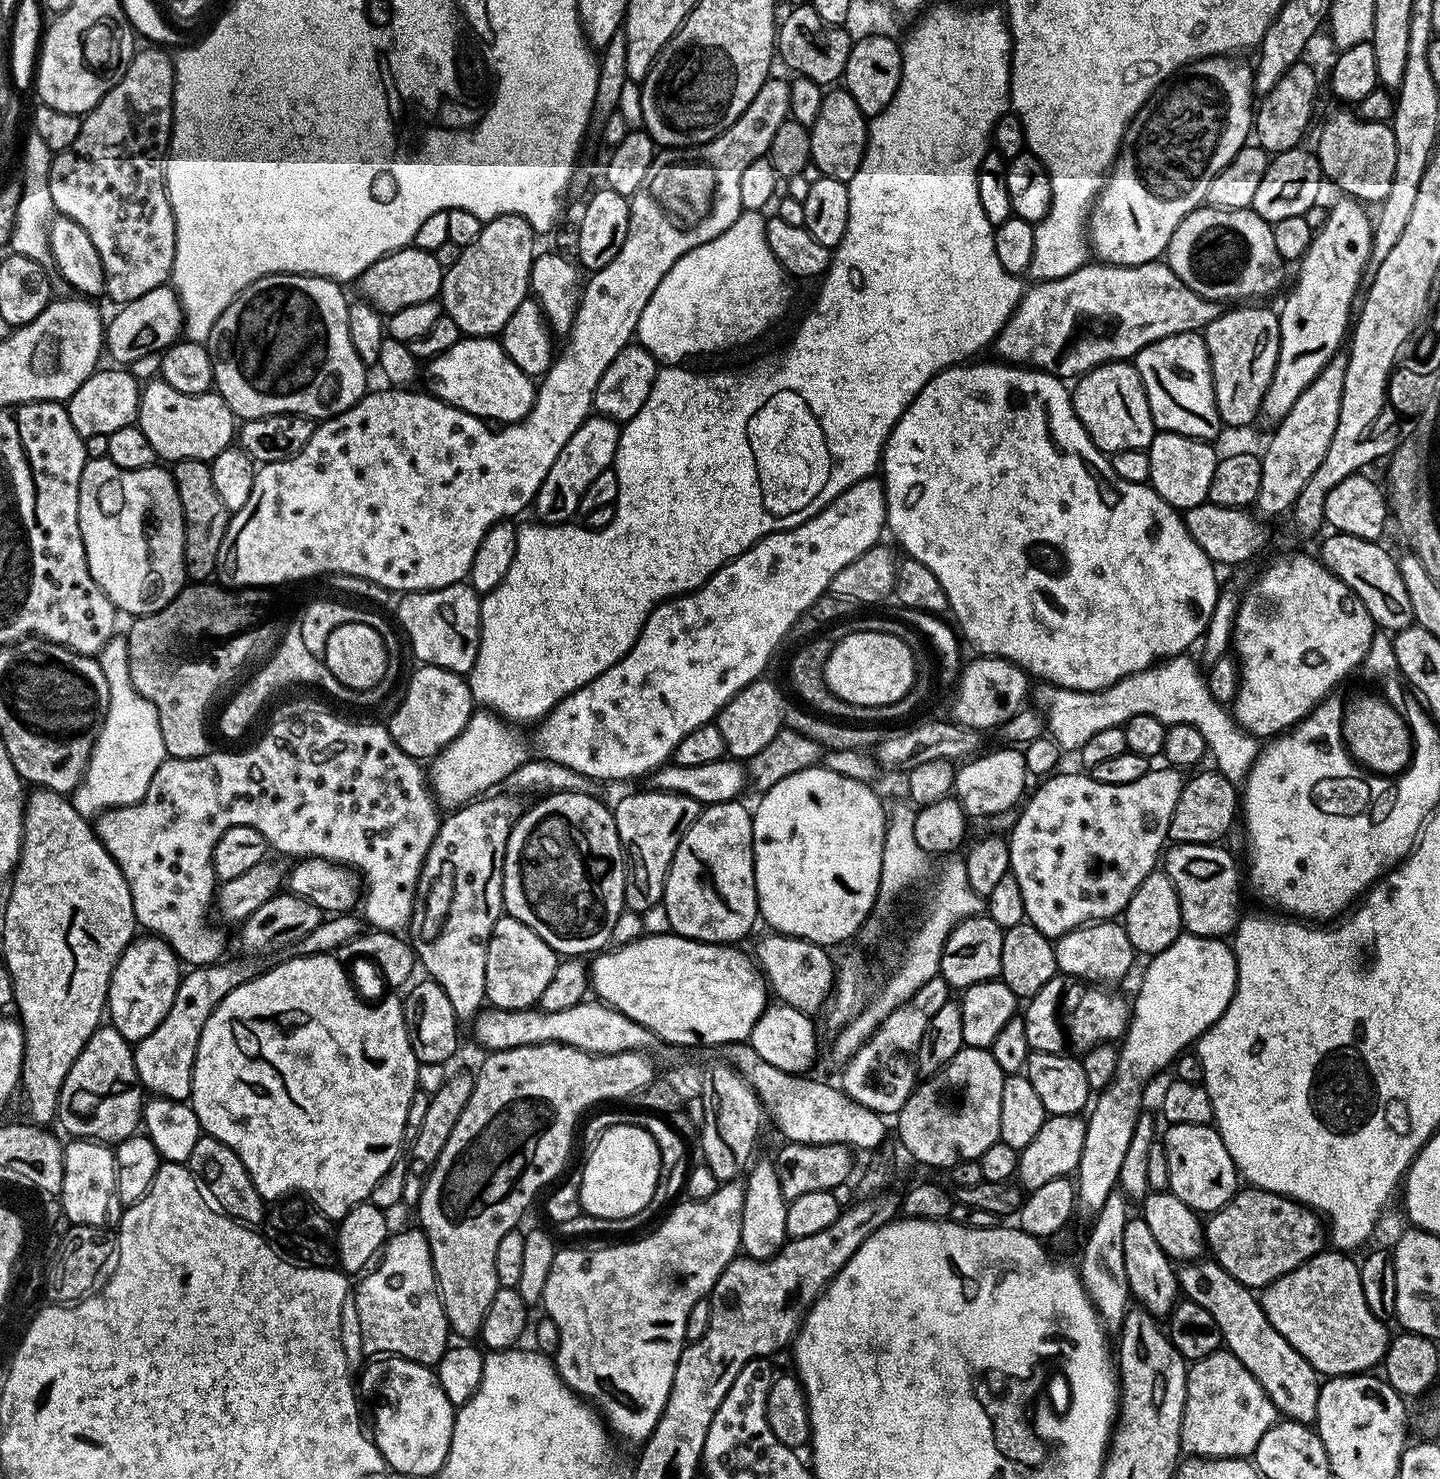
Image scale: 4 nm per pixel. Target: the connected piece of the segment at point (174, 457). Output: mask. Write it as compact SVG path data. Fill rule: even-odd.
M153 378L140 389L140 415L138 426L142 434L146 434L150 446L154 446L157 457L164 462L175 462L178 460L206 460L212 461L215 456L222 454L233 443L238 432L237 417L232 415L230 406L215 390L209 390L202 394L182 394L182 390L174 390L164 380Z

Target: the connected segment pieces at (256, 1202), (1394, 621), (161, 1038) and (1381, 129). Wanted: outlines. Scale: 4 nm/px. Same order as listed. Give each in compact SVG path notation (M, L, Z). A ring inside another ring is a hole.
M202 1134L194 1145L186 1163L186 1171L194 1182L196 1194L202 1198L205 1209L225 1220L234 1220L244 1226L257 1226L264 1220L266 1201L258 1194L246 1166L218 1138Z
M1333 531L1331 534L1332 536L1328 536L1325 538L1324 541L1321 542L1320 544L1320 552L1318 551L1318 559L1321 564L1326 565L1328 569L1335 574L1336 577L1339 578L1342 582L1346 582L1346 586L1350 586L1350 590L1352 593L1354 593L1358 599L1362 602L1362 606L1366 606L1366 610L1372 615L1372 622L1373 625L1379 626L1381 629L1384 630L1399 630L1401 628L1407 628L1409 625L1413 623L1413 618L1412 618L1412 607L1410 606L1410 594L1406 594L1406 584L1402 582L1402 578L1400 577L1400 570L1398 567L1398 560L1397 557L1394 555L1393 557L1391 556L1390 553L1387 552L1386 549L1383 548L1383 543L1377 542L1375 540L1363 540L1362 538L1354 538L1350 534L1346 534L1345 532L1338 532L1338 531ZM1376 568L1380 572L1384 572L1384 576L1380 576L1376 580Z
M225 959L223 962L196 966L185 971L174 994L174 1002L170 1002L170 1010L166 1010L166 1018L162 1018L162 1022L153 1032L146 1034L146 1038L135 1041L138 1078L153 1097L183 1102L191 1097L194 1058L210 1014L219 1006L222 998L230 994L230 990L242 986L247 980L253 980L262 971L261 965L252 961L255 959L240 959L244 960Z
M1336 112L1325 122L1314 151L1323 179L1333 180L1345 197L1376 206L1390 193L1395 174L1395 138L1387 123L1363 120L1352 112Z

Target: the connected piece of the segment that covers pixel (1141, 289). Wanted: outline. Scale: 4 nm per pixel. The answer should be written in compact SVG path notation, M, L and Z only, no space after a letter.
M1085 262L1081 268L1074 270L1074 274L1066 274L1066 278L1041 280L1033 283L1025 291L1024 295L1021 296L1018 306L1014 310L1014 314L1006 322L1006 326L1002 326L1002 330L996 336L994 349L996 348L997 354L1000 355L997 357L1001 361L1017 366L1038 368L1042 372L1050 373L1051 376L1059 376L1061 378L1072 376L1071 378L1079 378L1092 368L1097 368L1099 364L1111 364L1113 360L1131 361L1147 344L1153 344L1162 338L1170 338L1174 334L1186 334L1187 332L1203 333L1204 329L1210 326L1210 322L1214 322L1220 317L1221 311L1221 301L1207 300L1202 294L1190 290L1190 286L1186 286L1186 282L1182 282L1182 278L1178 278L1178 274L1174 274L1174 270L1166 262L1135 264L1134 266L1105 264L1103 262Z

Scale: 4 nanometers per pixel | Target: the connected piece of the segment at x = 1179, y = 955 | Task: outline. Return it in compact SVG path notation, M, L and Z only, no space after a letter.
M1181 931L1180 936L1174 938L1174 942L1170 942L1170 946L1166 946L1166 950L1151 957L1147 963L1148 969L1145 970L1144 977L1140 980L1136 1001L1133 999L1130 1004L1132 1017L1128 1020L1128 1031L1124 1033L1122 1043L1118 1048L1120 1057L1116 1068L1116 1079L1112 1080L1108 1087L1097 1095L1100 1096L1097 1100L1095 1097L1086 1116L1086 1142L1082 1142L1082 1158L1076 1167L1078 1177L1080 1176L1076 1199L1079 1207L1085 1208L1089 1214L1102 1210L1106 1196L1119 1185L1122 1157L1126 1155L1126 1150L1130 1146L1130 1138L1134 1135L1134 1126L1142 1115L1140 1099L1144 1096L1144 1083L1155 1072L1162 1071L1167 1064L1169 1067L1185 1050L1191 1049L1203 1032L1210 1030L1210 1026L1214 1026L1218 1022L1218 1018L1222 1018L1226 1006L1230 1006L1230 1002L1234 998L1236 954L1232 951L1231 943L1227 939L1218 936L1199 936L1193 932Z

